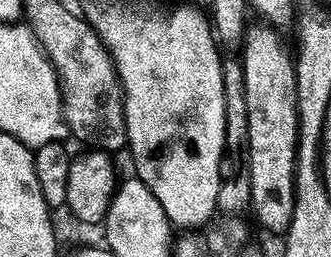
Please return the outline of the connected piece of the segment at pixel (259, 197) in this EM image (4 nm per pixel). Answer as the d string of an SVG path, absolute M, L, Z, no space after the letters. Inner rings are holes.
M268 24L258 25L248 25L241 47L249 116L246 153L251 185L249 210L269 233L283 236L293 220L295 207L295 145L299 143L297 80L292 51L283 47L280 31Z

